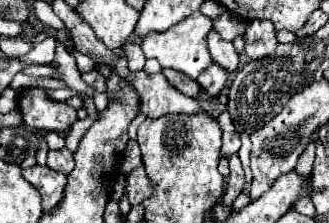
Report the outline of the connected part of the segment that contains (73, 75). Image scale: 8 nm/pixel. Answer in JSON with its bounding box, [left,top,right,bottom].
[23,44,93,94]

